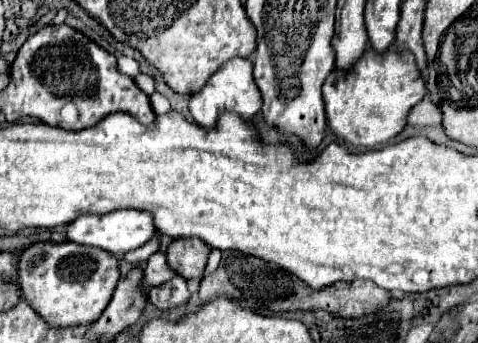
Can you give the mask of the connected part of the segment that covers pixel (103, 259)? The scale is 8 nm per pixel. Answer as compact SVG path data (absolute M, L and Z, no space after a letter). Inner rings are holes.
M35 243L19 257L17 281L23 299L53 327L85 325L103 313L119 281L119 261L105 249L63 243Z

